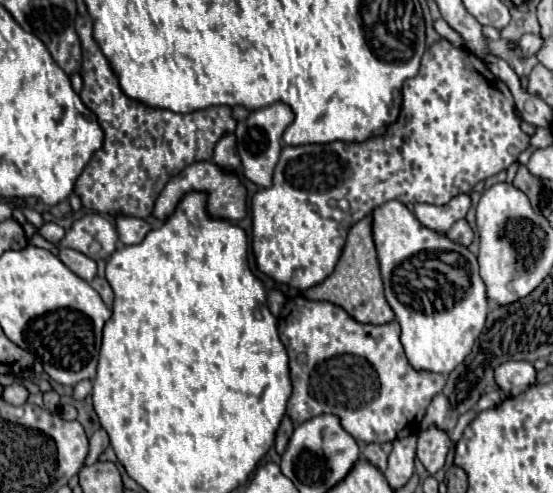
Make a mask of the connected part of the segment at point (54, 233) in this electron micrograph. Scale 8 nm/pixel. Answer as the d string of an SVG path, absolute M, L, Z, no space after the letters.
M44 224L38 232L40 232L48 242L54 242L54 244L58 244L58 242L64 238L64 234L66 234L58 224Z

